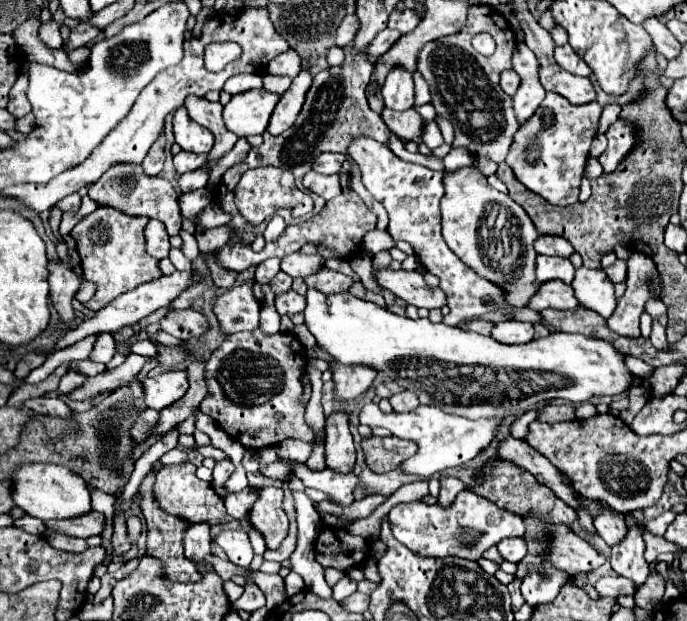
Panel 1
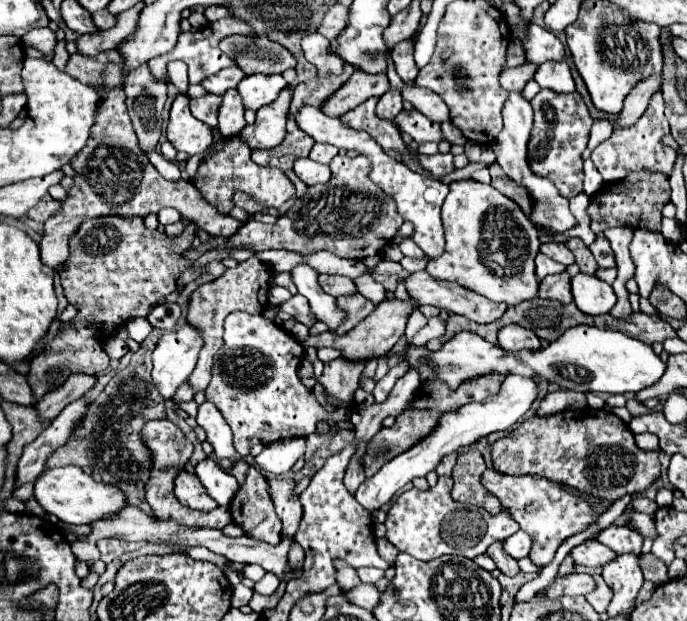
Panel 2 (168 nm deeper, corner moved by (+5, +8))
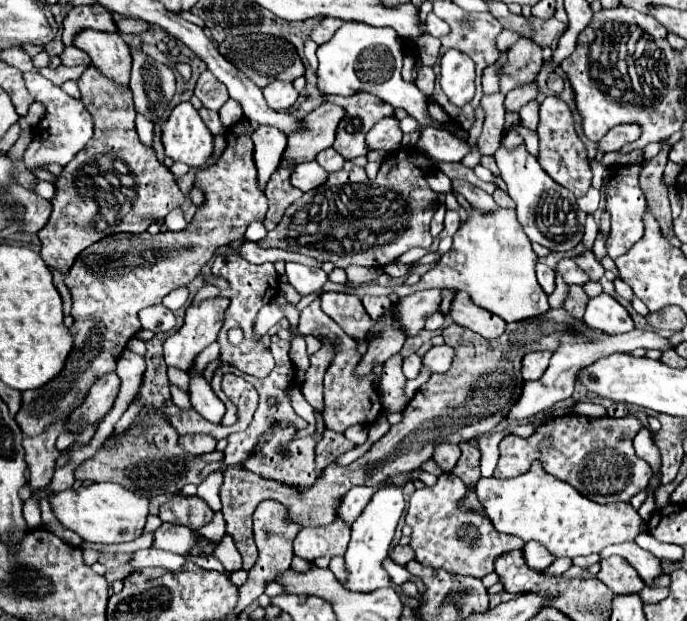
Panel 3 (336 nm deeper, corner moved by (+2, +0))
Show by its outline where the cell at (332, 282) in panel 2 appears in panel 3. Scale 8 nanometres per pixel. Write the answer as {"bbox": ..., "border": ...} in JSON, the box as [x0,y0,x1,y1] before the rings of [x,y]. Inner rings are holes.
{"bbox":[320,292,374,340],"border":[[[324,292],[320,294],[322,310],[354,340],[364,340],[366,332],[374,326],[374,320],[366,314],[362,300],[354,294]]]}

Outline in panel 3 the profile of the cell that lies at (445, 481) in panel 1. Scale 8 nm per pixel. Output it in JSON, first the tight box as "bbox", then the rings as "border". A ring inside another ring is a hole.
{"bbox":[434,444,462,474],"border":[[[438,444],[438,446],[436,446],[436,450],[434,450],[434,462],[436,462],[436,466],[438,466],[442,472],[450,474],[450,472],[454,470],[454,466],[456,466],[456,462],[458,462],[458,456],[460,456],[460,454],[462,454],[460,446],[452,446],[452,444]]]}

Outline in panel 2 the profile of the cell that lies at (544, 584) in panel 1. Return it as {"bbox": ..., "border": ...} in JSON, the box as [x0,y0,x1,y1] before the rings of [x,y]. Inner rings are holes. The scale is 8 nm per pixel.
{"bbox":[481,468,607,566],"border":[[[487,468],[481,476],[481,484],[499,498],[503,510],[507,510],[509,516],[515,518],[515,522],[521,526],[521,530],[525,530],[533,538],[533,550],[529,558],[541,566],[553,560],[557,548],[569,536],[587,530],[603,512],[607,512],[603,504],[589,504],[583,496],[569,492],[567,488],[547,480],[545,476],[505,476],[493,468]]]}

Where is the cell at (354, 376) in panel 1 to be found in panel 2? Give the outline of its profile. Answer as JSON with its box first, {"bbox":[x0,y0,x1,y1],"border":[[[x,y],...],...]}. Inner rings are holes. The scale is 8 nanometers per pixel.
{"bbox":[305,298,417,358],"border":[[[389,298],[389,300],[383,300],[373,314],[369,314],[363,322],[359,322],[359,326],[355,326],[355,330],[351,330],[349,334],[345,336],[335,336],[331,332],[323,332],[319,336],[309,336],[305,340],[305,346],[333,346],[333,348],[341,348],[343,350],[343,356],[345,358],[379,358],[381,354],[389,352],[397,342],[399,338],[403,338],[405,334],[405,326],[407,326],[407,320],[411,316],[411,312],[417,308],[417,302],[413,298],[409,300],[397,300],[397,298]]]}

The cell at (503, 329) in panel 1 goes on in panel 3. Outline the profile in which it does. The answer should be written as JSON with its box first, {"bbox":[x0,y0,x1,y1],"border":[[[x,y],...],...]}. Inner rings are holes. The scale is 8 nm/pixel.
{"bbox":[522,352,550,380],"border":[[[530,352],[522,358],[522,378],[524,380],[538,380],[550,362],[550,352]]]}

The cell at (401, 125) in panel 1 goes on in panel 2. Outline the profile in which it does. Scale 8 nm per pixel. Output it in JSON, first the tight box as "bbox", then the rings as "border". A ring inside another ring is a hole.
{"bbox":[395,110,445,144],"border":[[[419,110],[401,112],[399,118],[395,118],[395,124],[399,124],[401,132],[409,134],[417,144],[421,144],[421,142],[437,142],[439,144],[445,140],[445,136],[441,132],[441,124],[429,120]]]}

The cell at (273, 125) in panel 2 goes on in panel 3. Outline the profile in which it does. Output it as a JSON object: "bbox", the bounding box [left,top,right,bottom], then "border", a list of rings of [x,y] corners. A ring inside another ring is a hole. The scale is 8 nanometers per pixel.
{"bbox":[252,126,286,190],"border":[[[260,126],[252,134],[254,142],[254,162],[258,168],[258,184],[264,190],[270,174],[280,166],[282,154],[286,150],[286,134],[272,126]]]}

